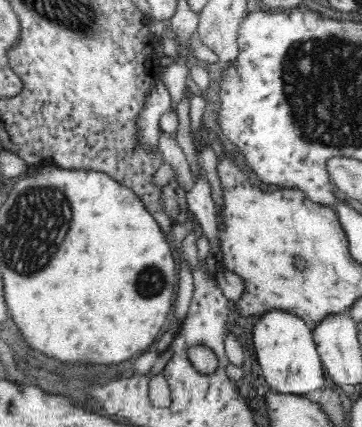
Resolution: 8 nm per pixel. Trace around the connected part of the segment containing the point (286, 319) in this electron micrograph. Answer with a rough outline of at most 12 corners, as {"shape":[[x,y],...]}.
{"shape":[[274,310],[253,327],[271,393],[326,385],[313,331]]}

